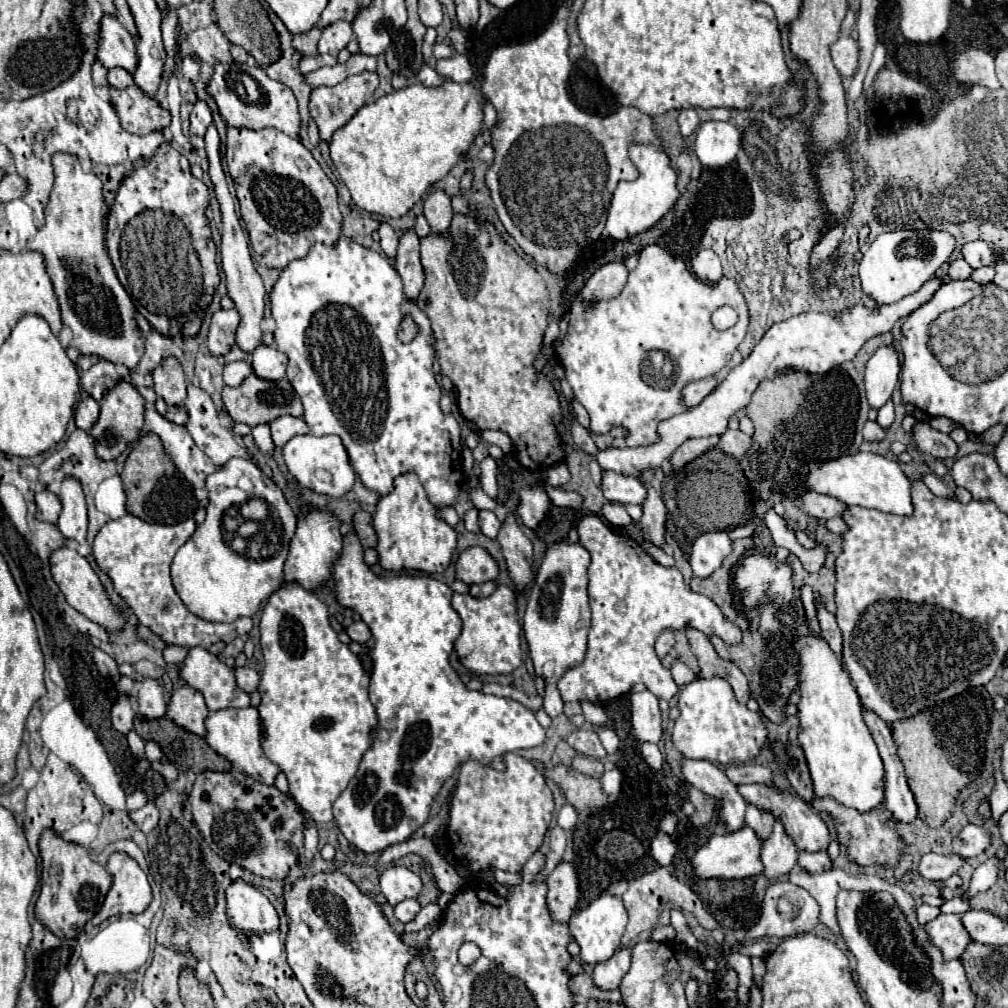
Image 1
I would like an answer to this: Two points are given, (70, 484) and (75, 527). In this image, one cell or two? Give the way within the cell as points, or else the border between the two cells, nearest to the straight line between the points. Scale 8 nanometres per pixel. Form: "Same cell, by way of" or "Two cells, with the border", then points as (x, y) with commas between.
Same cell, by way of (71, 524)

